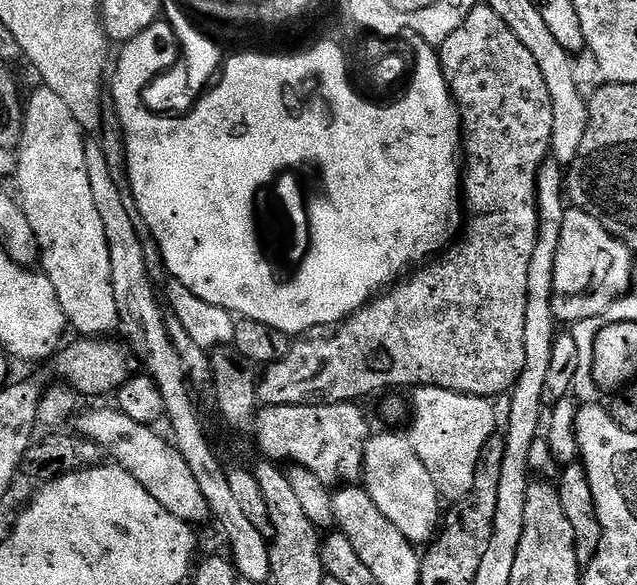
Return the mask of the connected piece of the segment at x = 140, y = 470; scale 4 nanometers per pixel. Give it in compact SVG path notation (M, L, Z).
M115 406L95 408L92 412L80 411L74 417L74 424L74 431L78 435L86 436L94 444L98 444L110 459L112 456L115 459L112 461L130 476L137 478L137 482L141 482L141 486L145 486L145 490L149 490L149 494L153 494L153 498L157 498L157 502L161 502L161 506L165 506L169 514L192 526L200 526L199 524L212 519L209 502L205 494L201 494L197 478L193 478L189 462L185 462L179 449L166 435L158 436L152 425L133 422L133 418L129 418Z

